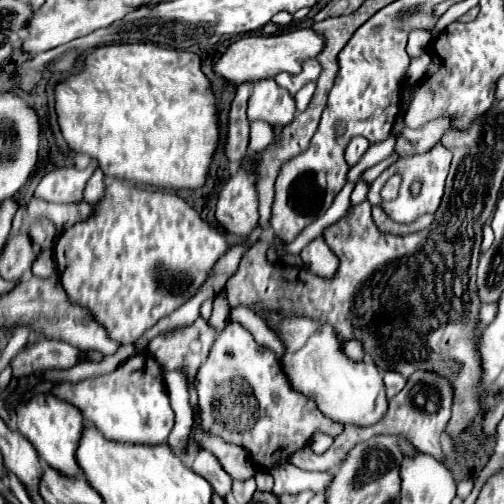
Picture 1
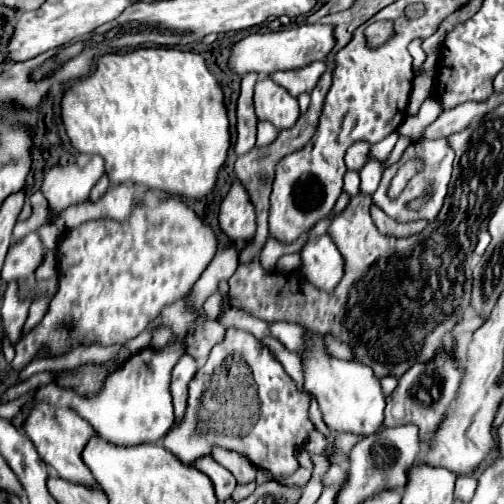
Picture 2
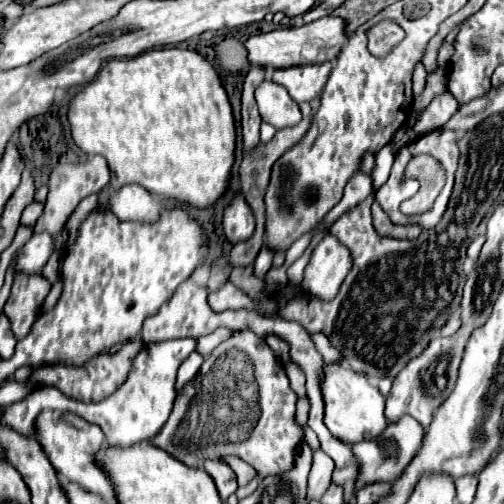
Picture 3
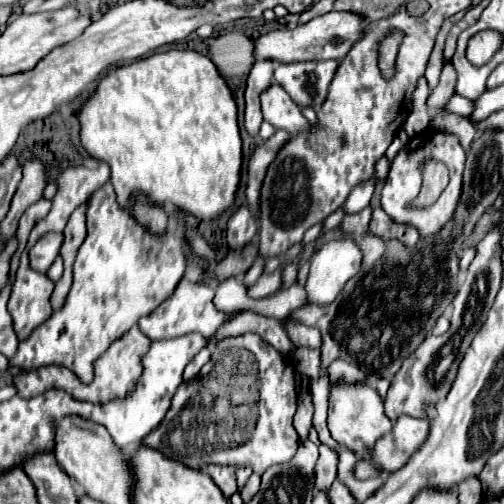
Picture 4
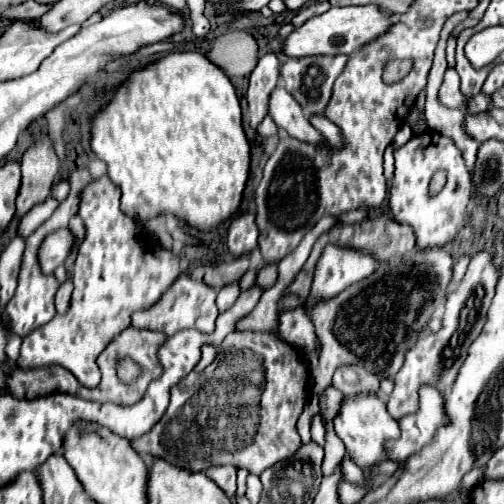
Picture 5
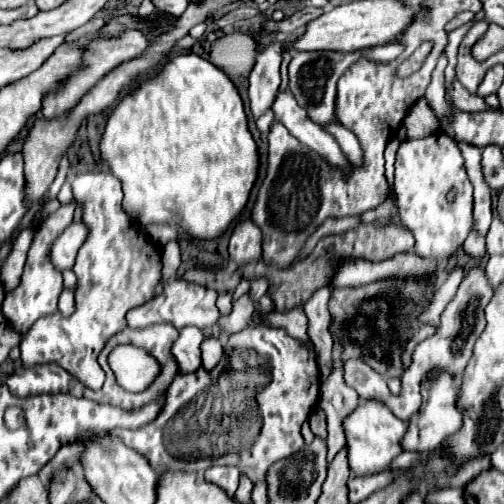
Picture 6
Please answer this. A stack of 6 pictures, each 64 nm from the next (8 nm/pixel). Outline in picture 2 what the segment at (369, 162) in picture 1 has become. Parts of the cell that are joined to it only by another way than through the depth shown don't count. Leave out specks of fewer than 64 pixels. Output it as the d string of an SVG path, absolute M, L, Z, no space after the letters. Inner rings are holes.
M392 133L379 143L371 145L369 159L386 160L400 137L398 135L398 133ZM348 170L344 176L344 192L354 198L360 194L360 174L356 170Z

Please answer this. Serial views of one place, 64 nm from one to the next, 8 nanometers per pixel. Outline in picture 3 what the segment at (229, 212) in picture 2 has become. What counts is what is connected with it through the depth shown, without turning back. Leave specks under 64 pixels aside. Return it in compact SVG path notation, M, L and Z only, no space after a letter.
M238 194L232 200L232 204L224 210L222 224L224 224L224 232L226 232L226 238L230 240L230 244L248 240L252 236L252 232L254 232L254 216L252 216L252 210L246 204L242 194Z

